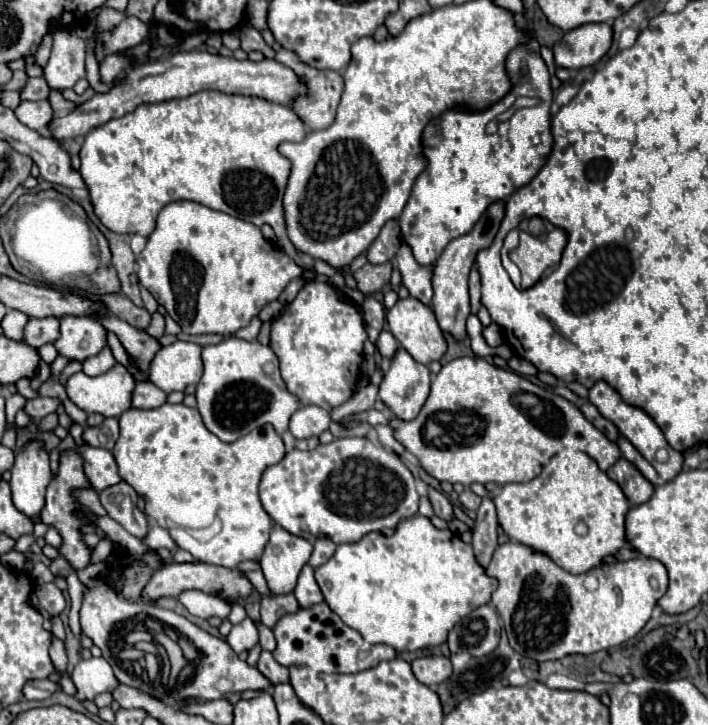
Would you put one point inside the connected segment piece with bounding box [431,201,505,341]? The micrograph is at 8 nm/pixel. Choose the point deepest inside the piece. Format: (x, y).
(450, 301)

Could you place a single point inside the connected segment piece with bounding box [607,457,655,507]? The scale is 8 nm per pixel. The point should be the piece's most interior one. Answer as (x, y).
(637, 489)

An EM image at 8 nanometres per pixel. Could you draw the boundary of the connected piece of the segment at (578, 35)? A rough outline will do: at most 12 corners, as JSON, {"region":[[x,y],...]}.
{"region":[[607,23],[571,29],[553,45],[555,65],[595,65],[611,47]]}

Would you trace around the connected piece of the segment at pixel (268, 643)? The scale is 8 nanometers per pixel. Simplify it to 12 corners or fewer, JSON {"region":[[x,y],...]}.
{"region":[[255,623],[259,629],[259,645],[273,651],[275,639],[271,629],[263,623]]}

